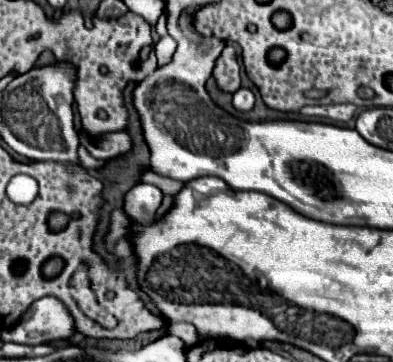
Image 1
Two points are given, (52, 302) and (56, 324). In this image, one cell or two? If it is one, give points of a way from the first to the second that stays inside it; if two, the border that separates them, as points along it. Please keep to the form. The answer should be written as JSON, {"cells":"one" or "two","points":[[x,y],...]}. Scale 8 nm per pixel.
{"cells":"one","points":[[53,313]]}

